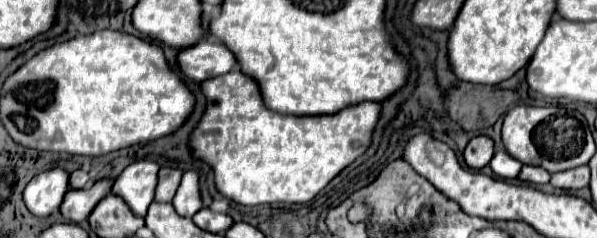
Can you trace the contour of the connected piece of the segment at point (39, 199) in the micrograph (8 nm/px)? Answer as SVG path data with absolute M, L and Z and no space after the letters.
M49 169L35 175L23 193L27 209L37 217L47 217L57 211L67 191L67 181L69 175L63 169Z

